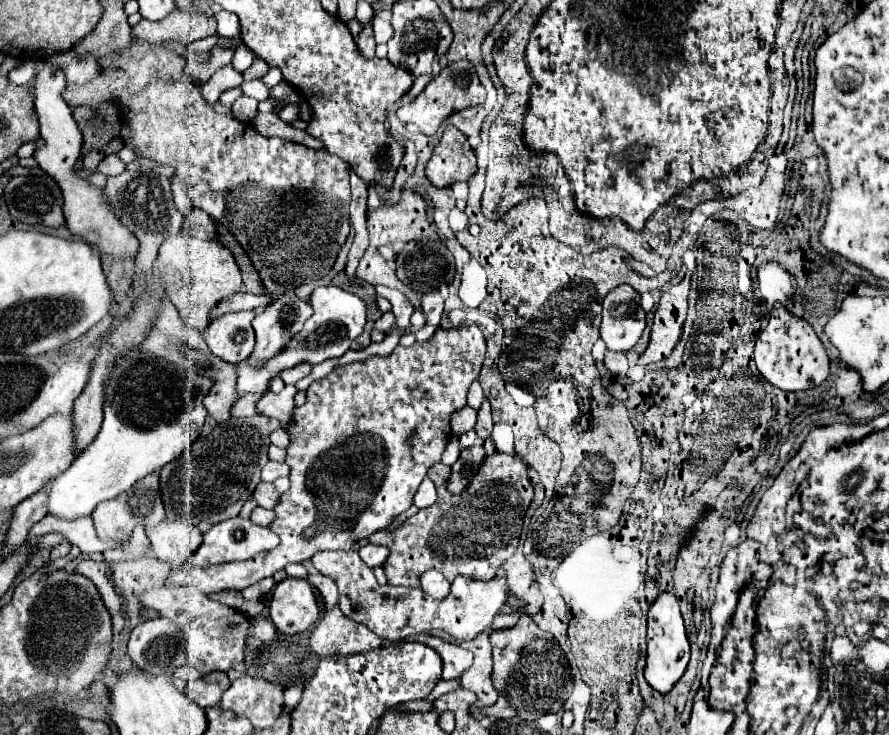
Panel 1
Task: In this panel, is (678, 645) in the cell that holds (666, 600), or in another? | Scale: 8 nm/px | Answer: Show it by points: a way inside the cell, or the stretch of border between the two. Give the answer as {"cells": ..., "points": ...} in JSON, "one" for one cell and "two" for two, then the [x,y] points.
{"cells":"one","points":[[674,622]]}

